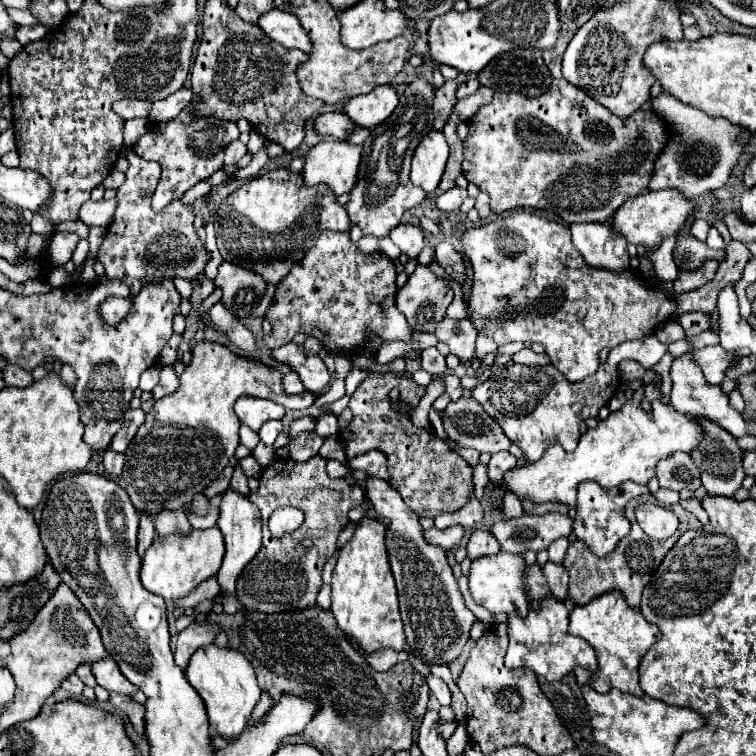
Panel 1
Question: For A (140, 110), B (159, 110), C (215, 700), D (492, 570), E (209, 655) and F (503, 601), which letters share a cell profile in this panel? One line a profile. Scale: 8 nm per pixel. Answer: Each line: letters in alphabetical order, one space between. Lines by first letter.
A
B
C E
D F

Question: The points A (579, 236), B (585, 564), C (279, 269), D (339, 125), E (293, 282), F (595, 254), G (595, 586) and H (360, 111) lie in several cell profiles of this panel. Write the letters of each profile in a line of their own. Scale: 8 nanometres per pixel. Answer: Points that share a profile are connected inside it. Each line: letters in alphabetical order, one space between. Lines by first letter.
A F
B G
C
D
E
H

